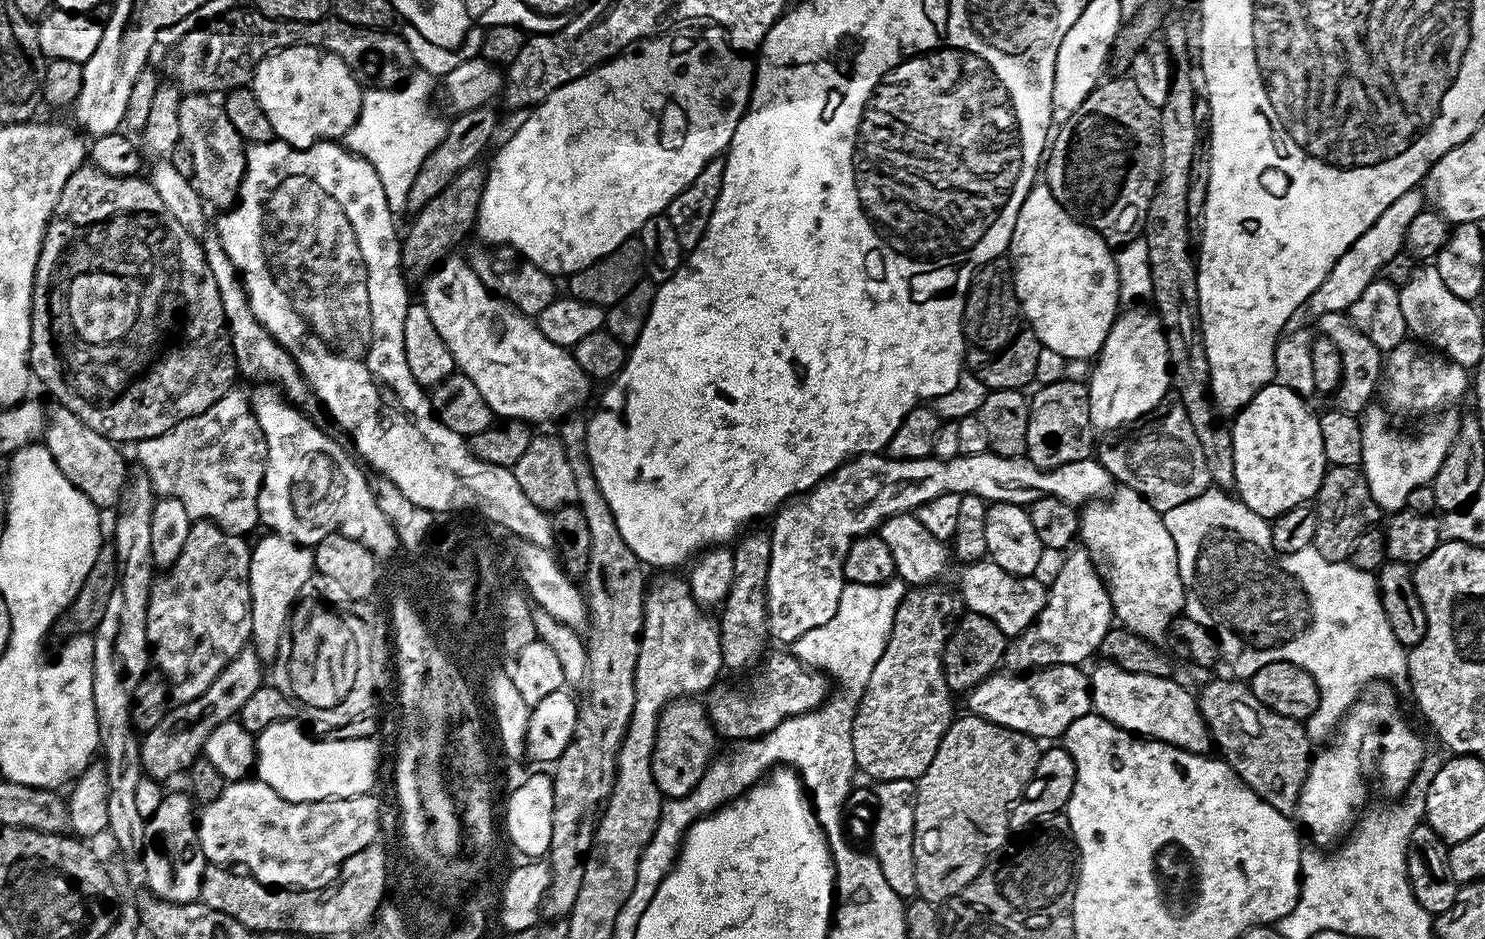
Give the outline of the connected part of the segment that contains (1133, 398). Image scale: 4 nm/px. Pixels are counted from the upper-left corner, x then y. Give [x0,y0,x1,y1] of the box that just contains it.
[1086,306,1172,434]

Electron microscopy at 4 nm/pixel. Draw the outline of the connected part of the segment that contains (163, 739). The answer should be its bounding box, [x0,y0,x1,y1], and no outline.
[140,646,264,782]

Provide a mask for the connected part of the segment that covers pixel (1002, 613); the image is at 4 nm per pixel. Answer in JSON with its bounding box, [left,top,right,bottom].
[958,558,1048,638]

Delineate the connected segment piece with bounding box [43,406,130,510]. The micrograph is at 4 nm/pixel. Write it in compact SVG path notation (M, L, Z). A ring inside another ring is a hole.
M53 407L48 413L48 428L44 432L43 443L50 450L54 462L58 462L58 470L70 478L75 488L87 494L97 508L115 509L121 503L130 475L130 469L124 465L124 456L113 441L98 434L98 430L90 430L90 426L86 426L78 414L68 408Z

